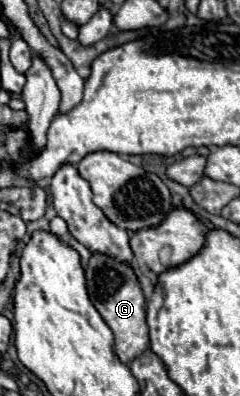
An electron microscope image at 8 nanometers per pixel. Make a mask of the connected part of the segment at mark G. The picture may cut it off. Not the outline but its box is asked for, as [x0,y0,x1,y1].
[85,254,149,364]

